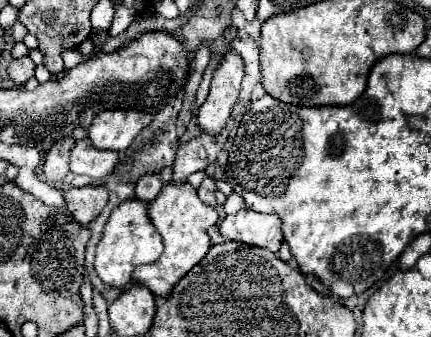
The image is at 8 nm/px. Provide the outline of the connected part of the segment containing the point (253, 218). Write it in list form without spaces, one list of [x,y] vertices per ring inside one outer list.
[[[247,208],[239,210],[237,214],[225,216],[223,222],[219,224],[219,232],[227,240],[263,246],[263,248],[269,248],[271,252],[277,252],[283,240],[279,216],[259,214]]]

